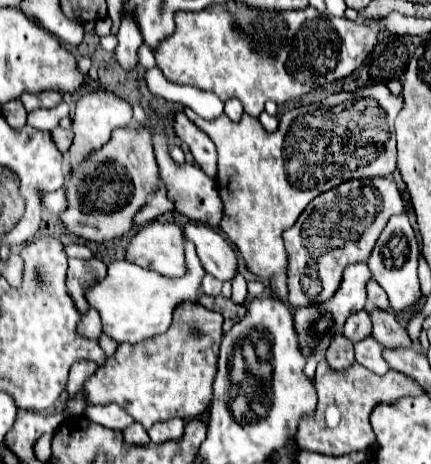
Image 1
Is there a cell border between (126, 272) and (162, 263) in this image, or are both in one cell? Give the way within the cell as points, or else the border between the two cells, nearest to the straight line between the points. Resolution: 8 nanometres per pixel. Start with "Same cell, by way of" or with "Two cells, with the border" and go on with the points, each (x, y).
Two cells, with the border (126, 260), (139, 265), (139, 267), (156, 271), (165, 277), (173, 278), (186, 275), (187, 266), (184, 248), (186, 239)

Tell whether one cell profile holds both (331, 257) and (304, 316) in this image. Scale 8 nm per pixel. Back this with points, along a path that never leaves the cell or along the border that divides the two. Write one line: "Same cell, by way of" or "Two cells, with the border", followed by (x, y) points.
Two cells, with the border (293, 309), (299, 307), (310, 307), (311, 305), (327, 302), (339, 290), (344, 270), (349, 265), (360, 263), (363, 261), (368, 262)

